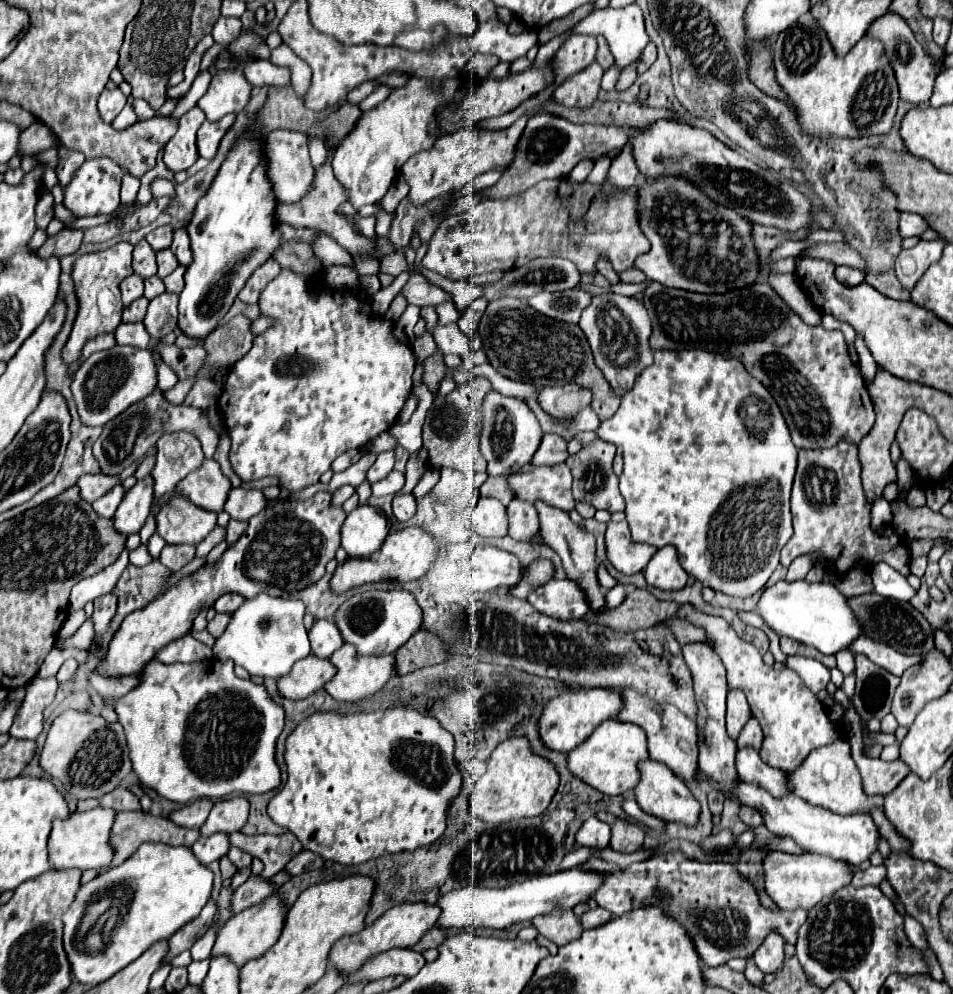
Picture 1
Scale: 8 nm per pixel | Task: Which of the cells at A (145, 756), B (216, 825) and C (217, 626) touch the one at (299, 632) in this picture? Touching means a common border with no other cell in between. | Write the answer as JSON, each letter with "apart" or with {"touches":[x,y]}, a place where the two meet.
{"A":{"touches":[224,660]},"B":"apart","C":{"touches":[226,626]}}

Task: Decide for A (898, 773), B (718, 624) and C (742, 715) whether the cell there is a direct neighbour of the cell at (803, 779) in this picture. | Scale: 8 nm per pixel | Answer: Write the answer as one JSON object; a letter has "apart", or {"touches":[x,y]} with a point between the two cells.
{"A":{"touches":[859,770]},"B":{"touches":[812,751]},"C":"apart"}

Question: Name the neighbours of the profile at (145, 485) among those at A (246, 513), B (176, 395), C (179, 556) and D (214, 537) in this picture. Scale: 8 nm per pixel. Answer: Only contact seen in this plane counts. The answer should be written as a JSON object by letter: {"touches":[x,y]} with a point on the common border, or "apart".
{"A":"apart","B":"apart","C":"apart","D":"apart"}

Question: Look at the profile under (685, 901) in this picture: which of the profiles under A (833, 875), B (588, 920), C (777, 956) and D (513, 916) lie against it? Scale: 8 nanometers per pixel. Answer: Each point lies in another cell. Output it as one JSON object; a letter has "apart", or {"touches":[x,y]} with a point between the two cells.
{"A":{"touches":[792,910]},"B":{"touches":[606,909]},"C":{"touches":[765,938]},"D":{"touches":[597,871]}}

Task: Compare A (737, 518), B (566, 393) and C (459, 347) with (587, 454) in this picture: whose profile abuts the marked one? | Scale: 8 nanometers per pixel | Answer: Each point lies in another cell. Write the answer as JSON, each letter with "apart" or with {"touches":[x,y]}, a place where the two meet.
{"A":{"touches":[621,494]},"B":"apart","C":"apart"}

